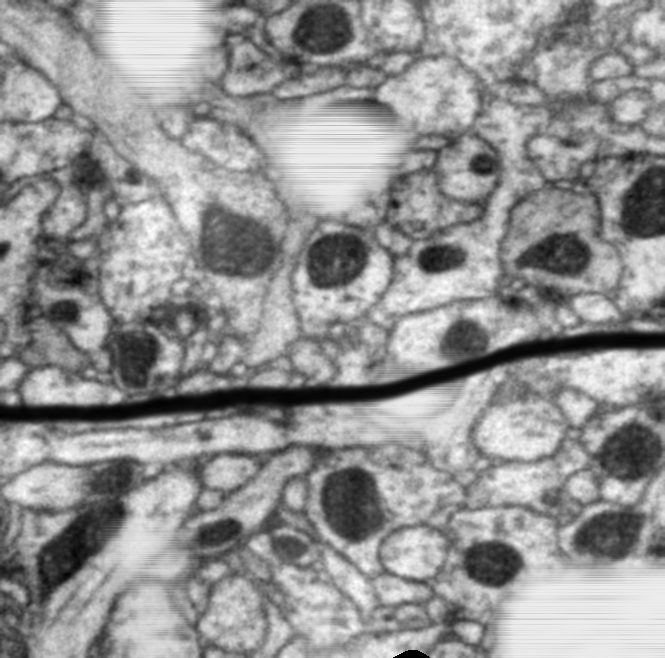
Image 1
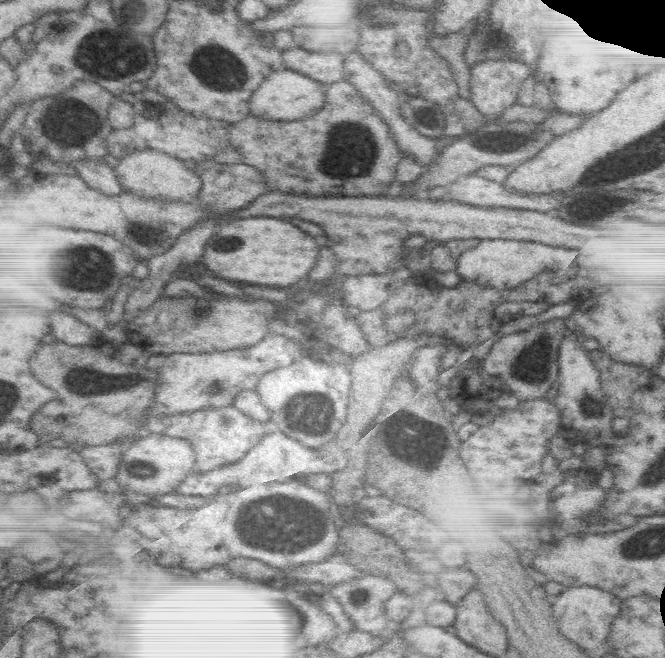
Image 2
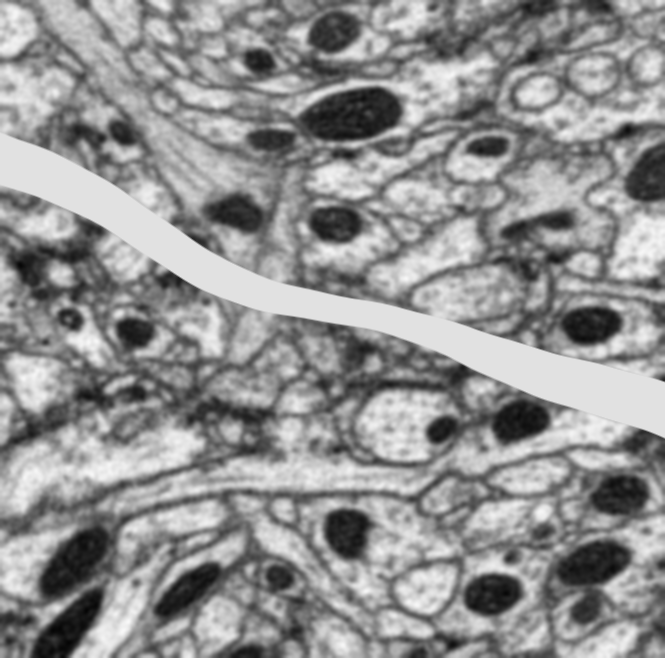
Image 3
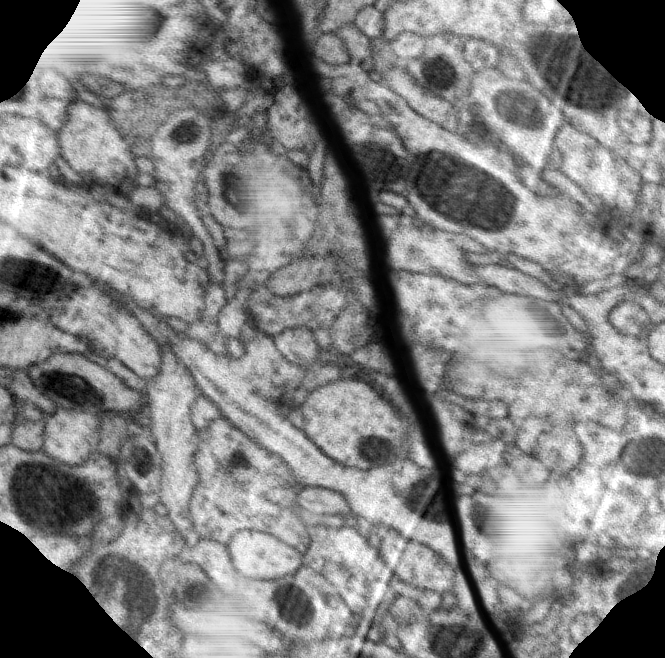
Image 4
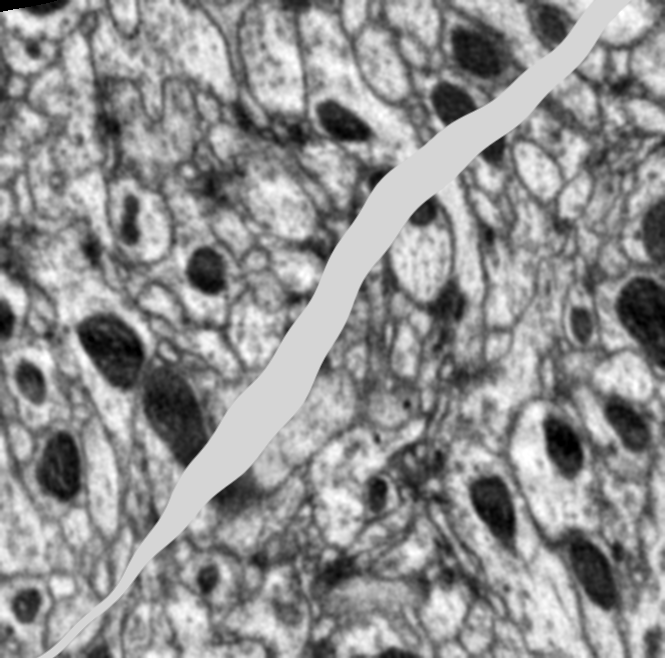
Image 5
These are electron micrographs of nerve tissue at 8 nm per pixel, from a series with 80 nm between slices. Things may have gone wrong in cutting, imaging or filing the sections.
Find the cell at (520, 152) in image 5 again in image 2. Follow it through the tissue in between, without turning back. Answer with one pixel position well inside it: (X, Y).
(285, 95)

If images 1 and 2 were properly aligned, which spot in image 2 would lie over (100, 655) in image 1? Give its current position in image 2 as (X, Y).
(632, 71)

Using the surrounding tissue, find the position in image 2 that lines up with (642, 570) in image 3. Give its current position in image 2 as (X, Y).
(75, 25)

